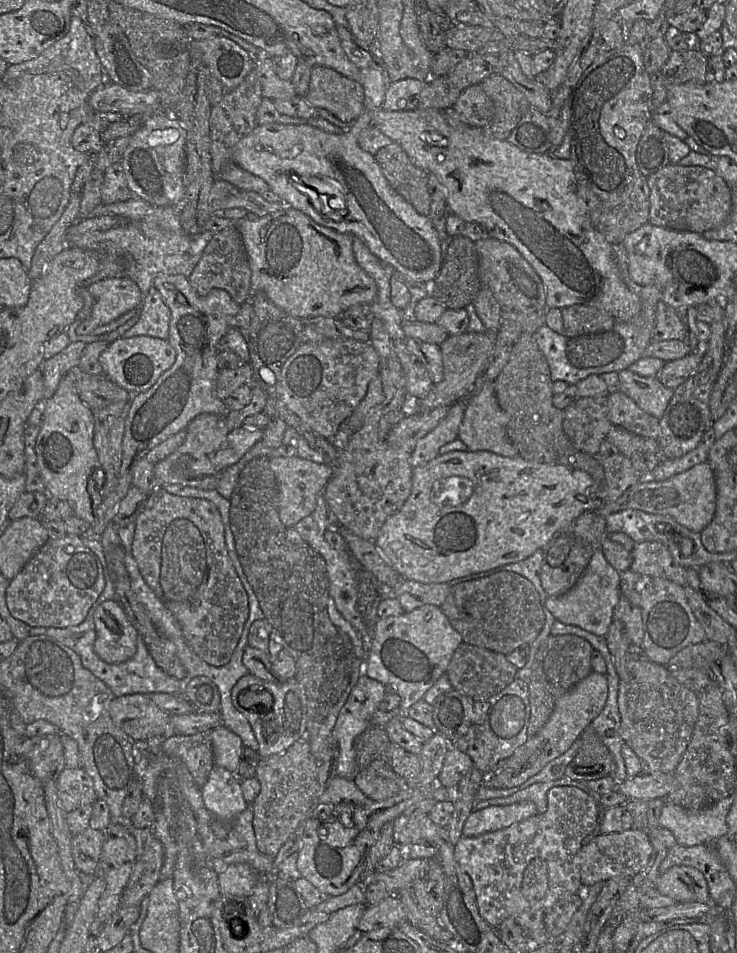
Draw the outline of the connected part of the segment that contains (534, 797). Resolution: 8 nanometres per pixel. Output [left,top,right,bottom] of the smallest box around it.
[473,777,588,814]

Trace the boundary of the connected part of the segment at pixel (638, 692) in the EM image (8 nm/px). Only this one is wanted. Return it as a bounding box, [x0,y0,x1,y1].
[618,645,698,774]

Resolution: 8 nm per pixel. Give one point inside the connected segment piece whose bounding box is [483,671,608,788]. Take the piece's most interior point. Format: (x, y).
(574, 710)

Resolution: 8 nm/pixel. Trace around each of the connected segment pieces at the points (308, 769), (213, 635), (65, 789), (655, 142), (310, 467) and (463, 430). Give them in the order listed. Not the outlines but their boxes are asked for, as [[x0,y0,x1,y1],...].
[[253,737,320,858],[131,488,249,667],[56,766,97,813],[636,120,670,177],[270,457,332,528],[458,381,519,457]]

